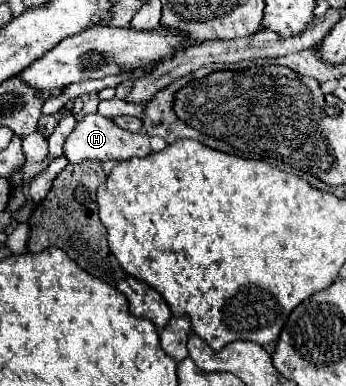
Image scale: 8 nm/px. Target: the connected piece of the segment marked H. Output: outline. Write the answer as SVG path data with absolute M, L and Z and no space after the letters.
M87 114L83 116L75 130L65 138L63 144L63 156L69 160L69 164L79 164L83 160L129 160L133 156L147 156L149 150L149 136L147 134L131 134L127 130L121 130L113 124L113 120L103 118L99 114Z

